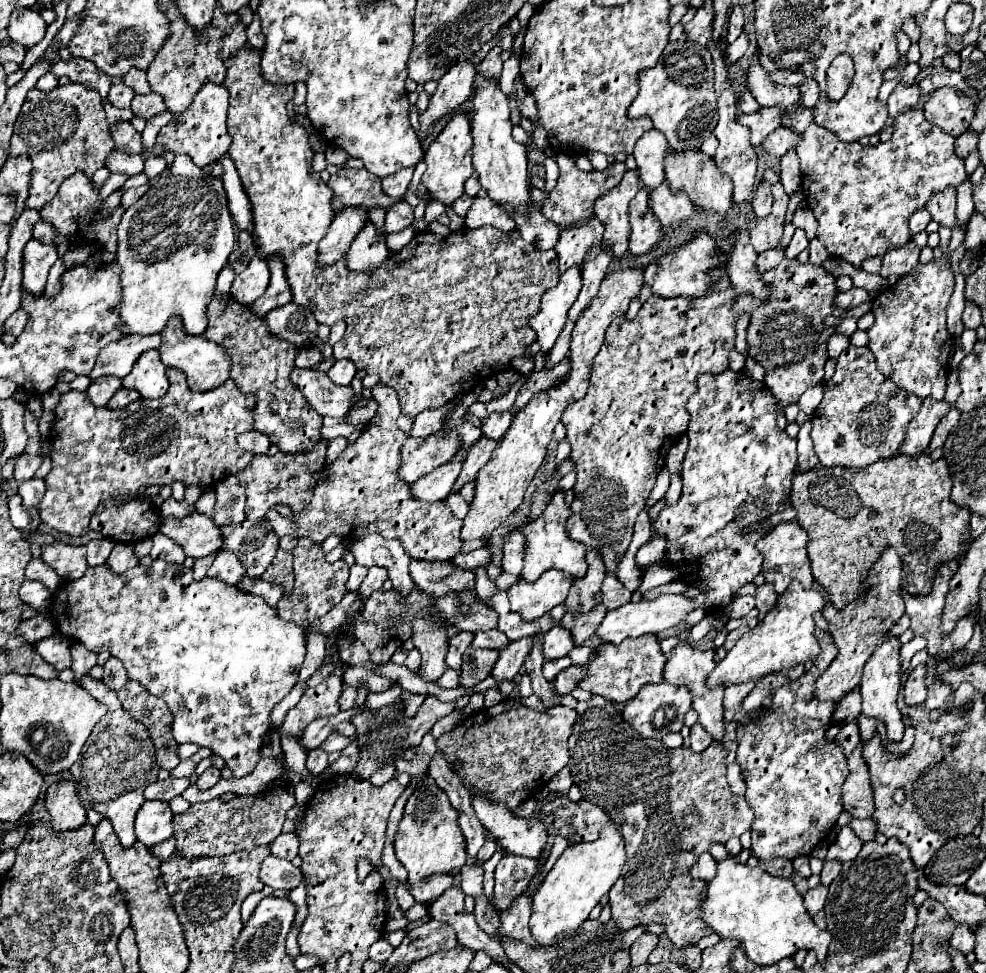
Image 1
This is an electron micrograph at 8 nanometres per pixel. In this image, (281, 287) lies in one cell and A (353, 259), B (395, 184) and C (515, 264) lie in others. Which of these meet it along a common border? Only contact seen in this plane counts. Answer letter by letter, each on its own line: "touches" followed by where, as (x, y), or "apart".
A: apart
B: apart
C: touches (284, 273)

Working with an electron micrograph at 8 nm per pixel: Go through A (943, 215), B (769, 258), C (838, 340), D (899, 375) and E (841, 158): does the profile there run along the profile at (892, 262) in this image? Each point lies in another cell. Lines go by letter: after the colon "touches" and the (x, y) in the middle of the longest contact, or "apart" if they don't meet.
A: apart
B: apart
C: apart
D: touches (909, 271)
E: touches (895, 248)

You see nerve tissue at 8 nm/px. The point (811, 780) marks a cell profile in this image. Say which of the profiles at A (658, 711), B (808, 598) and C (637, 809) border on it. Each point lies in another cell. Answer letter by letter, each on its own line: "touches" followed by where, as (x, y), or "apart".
A: apart
B: touches (818, 643)
C: touches (751, 809)

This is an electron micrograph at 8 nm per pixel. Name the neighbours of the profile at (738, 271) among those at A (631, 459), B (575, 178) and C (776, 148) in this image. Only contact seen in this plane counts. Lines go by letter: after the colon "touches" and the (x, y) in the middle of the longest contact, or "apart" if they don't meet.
A: touches (731, 282)
B: apart
C: apart

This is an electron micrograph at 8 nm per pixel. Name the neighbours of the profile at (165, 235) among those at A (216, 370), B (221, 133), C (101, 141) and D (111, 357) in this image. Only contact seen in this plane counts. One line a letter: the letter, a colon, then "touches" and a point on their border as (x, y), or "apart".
A: touches (182, 326)
B: touches (191, 159)
C: apart
D: touches (140, 333)

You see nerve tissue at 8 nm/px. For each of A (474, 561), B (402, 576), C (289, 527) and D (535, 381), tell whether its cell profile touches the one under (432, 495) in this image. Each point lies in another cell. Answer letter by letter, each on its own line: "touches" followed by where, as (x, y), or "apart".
A: apart
B: apart
C: touches (422, 499)
D: apart

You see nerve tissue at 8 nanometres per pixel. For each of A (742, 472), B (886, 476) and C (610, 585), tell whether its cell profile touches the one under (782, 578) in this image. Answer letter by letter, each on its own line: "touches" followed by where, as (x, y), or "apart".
A: touches (758, 551)
B: touches (806, 548)
C: apart

